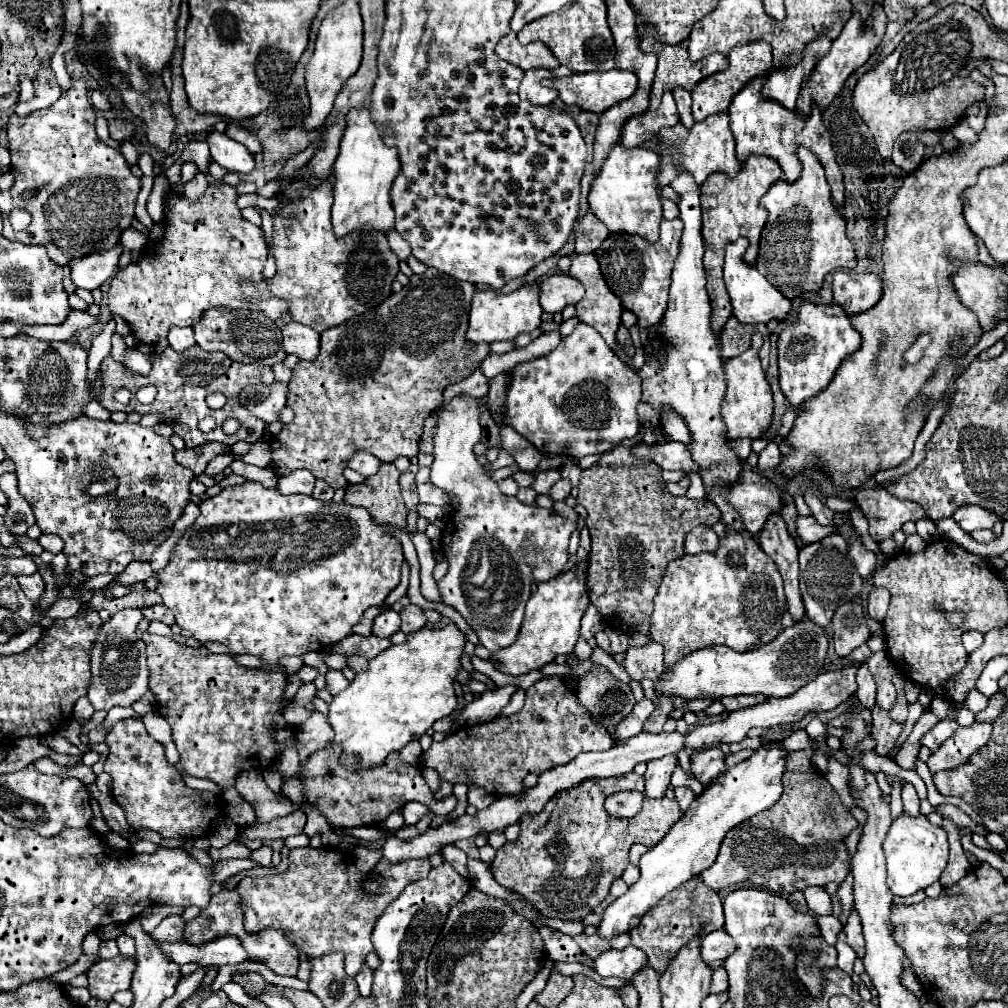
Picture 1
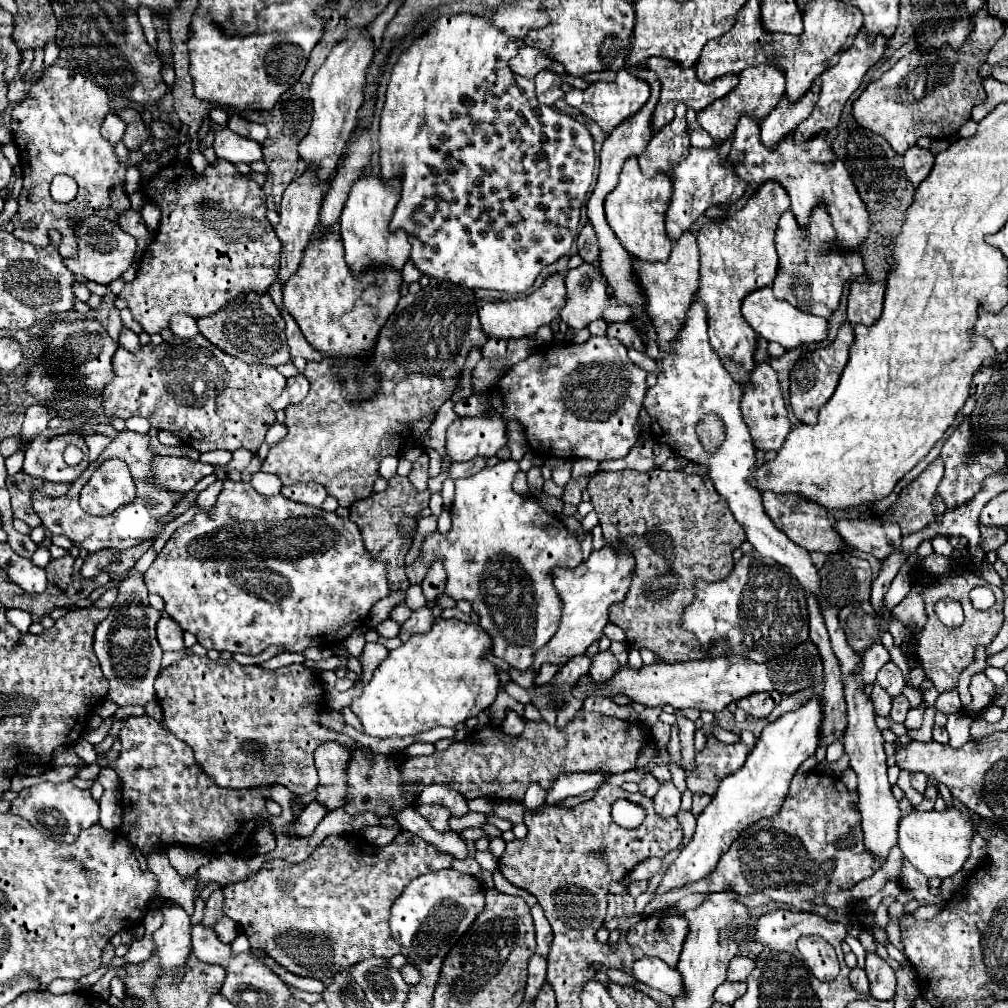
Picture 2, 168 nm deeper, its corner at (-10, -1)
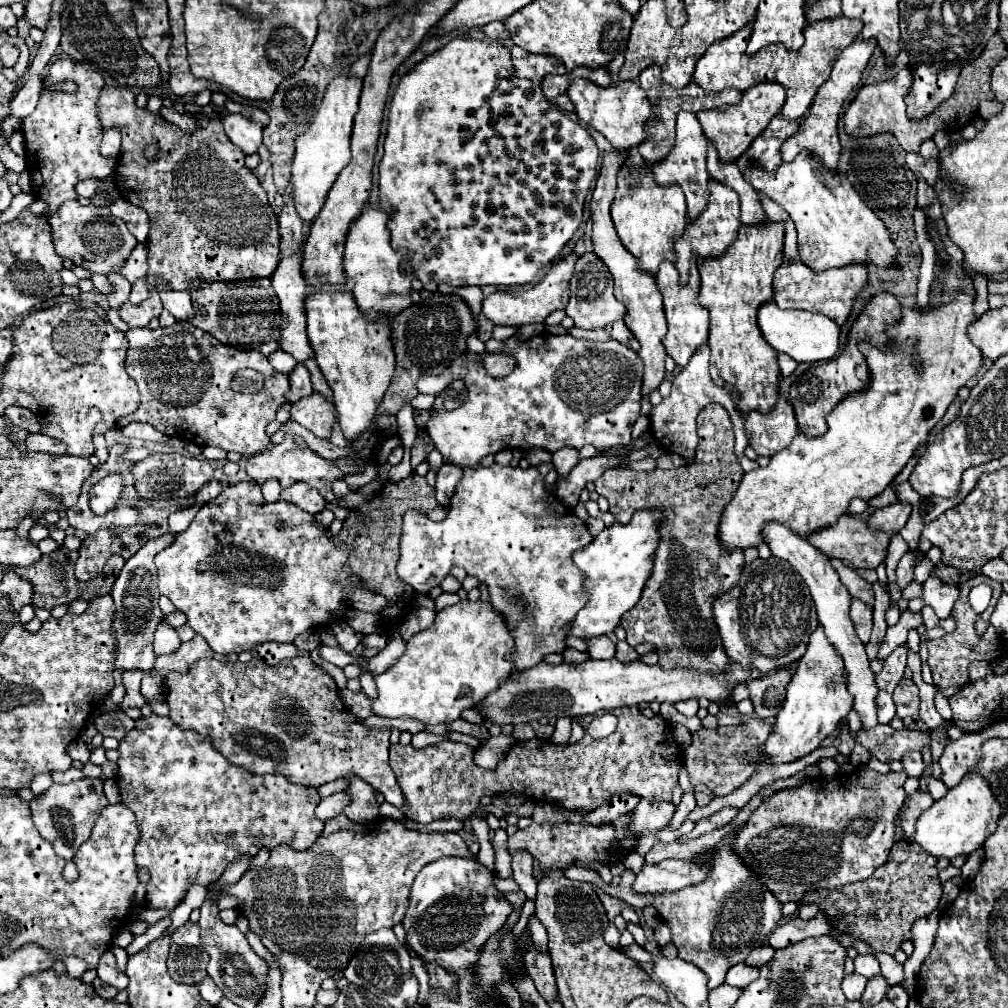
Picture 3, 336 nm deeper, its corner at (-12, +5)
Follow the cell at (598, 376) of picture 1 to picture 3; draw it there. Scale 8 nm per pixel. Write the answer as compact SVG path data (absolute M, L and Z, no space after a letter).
M536 335L524 343L514 337L506 341L506 349L516 357L516 369L502 379L490 377L480 361L480 355L465 352L462 357L448 367L448 371L436 377L422 377L418 381L420 393L438 393L454 381L464 379L468 387L466 403L454 411L432 413L426 431L432 437L436 449L442 453L444 463L460 467L476 467L486 455L494 455L502 449L532 449L540 447L550 453L572 447L582 449L584 445L594 445L598 453L606 453L610 447L626 447L632 443L632 423L640 415L642 399L642 359L626 345L608 339L604 343L574 339L570 335Z

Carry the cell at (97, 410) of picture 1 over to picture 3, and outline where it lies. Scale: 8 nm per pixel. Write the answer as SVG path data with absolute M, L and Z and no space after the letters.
M12 405L12 407L6 409L6 415L14 425L18 425L20 429L24 429L28 433L38 433L42 429L42 421L38 419L38 415L32 413L32 411L26 411L22 407Z

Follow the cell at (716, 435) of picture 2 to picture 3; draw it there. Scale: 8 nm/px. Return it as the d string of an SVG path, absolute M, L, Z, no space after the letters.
M710 403L698 415L699 443L694 457L694 463L680 469L654 469L650 473L612 467L596 479L598 495L606 497L610 503L610 513L618 523L626 525L632 515L640 509L658 509L662 513L662 521L658 525L660 543L654 553L654 567L644 585L640 601L622 615L620 625L626 629L626 641L636 647L640 643L650 643L656 647L662 667L700 667L702 671L722 671L728 667L730 659L720 643L720 633L716 631L716 623L712 623L712 603L724 591L736 587L742 567L744 553L740 549L726 549L720 541L720 517L726 505L732 501L740 479L744 475L740 463L736 463L734 455L734 431L728 411L720 403Z

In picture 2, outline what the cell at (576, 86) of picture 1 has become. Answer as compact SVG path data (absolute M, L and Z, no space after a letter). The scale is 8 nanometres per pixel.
M618 71L616 81L608 83L608 81L596 81L592 83L588 89L572 89L566 93L566 101L576 107L582 115L586 115L588 119L592 119L594 123L600 125L600 129L608 135L612 133L622 121L626 121L628 117L632 117L634 113L638 113L642 109L642 105L648 101L650 97L650 87L646 81L630 75L628 71Z

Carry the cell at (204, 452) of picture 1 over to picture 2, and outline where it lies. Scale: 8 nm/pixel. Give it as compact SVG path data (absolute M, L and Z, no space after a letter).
M154 457L154 469L150 477L154 477L154 485L162 485L162 489L188 493L202 477L212 473L212 465L192 461L188 457Z

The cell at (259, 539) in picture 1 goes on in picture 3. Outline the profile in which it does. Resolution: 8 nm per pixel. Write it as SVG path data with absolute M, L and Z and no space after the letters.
M238 481L226 485L216 499L206 503L190 527L156 555L154 563L158 567L160 593L188 617L188 625L202 635L216 653L230 655L252 651L264 641L292 643L304 631L344 619L352 609L352 593L356 587L368 591L364 581L354 581L354 571L348 567L348 555L352 551L350 545L336 543L328 527L320 525L294 503L282 499L266 503L254 481Z

